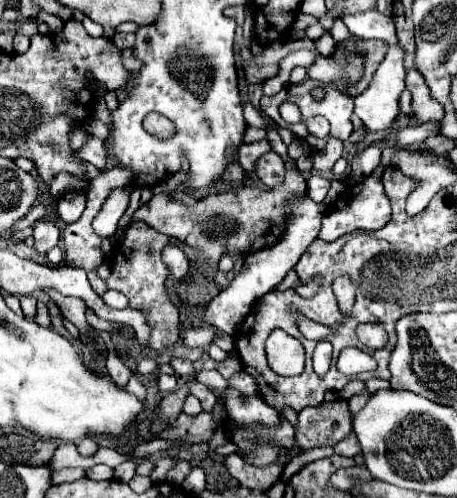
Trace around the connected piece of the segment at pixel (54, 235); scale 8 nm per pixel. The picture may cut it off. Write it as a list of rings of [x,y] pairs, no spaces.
[[[44,221],[34,227],[34,247],[40,253],[38,255],[40,259],[44,259],[46,253],[58,245],[58,241],[60,241],[60,231],[52,221]]]

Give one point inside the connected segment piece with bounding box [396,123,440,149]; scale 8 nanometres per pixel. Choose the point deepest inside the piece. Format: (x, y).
(414, 135)

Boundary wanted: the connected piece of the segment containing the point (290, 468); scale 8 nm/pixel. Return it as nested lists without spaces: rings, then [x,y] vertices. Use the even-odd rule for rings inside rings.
[[[323,447],[321,450],[312,449],[308,452],[302,452],[298,454],[284,469],[282,474],[282,480],[284,482],[287,482],[290,480],[290,478],[300,471],[302,467],[307,465],[308,463],[311,463],[315,460],[330,457],[332,454],[334,454],[334,450],[331,447]]]

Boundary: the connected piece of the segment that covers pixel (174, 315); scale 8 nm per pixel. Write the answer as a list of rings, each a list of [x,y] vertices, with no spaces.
[[[144,222],[132,225],[132,229],[126,233],[126,239],[116,247],[116,255],[110,257],[110,269],[112,275],[106,281],[108,289],[116,289],[124,293],[130,299],[130,305],[134,309],[146,307],[150,313],[146,315],[152,337],[150,337],[150,347],[154,351],[166,351],[180,339],[180,329],[178,329],[178,309],[172,305],[170,297],[166,295],[166,279],[168,279],[168,269],[162,263],[162,249],[168,243],[168,237],[154,231],[152,227]]]

